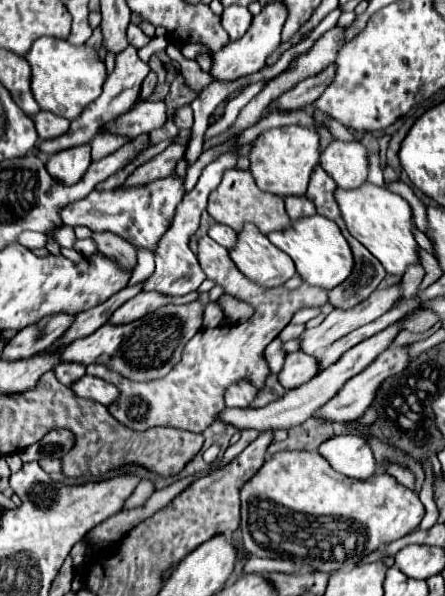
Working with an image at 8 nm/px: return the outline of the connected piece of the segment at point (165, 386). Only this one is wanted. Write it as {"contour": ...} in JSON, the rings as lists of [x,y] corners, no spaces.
{"contour":[[[204,237],[204,247],[200,247],[198,251],[198,261],[206,271],[208,279],[216,281],[228,295],[250,303],[256,309],[256,313],[246,323],[238,325],[226,323],[216,329],[198,331],[186,343],[180,363],[176,363],[166,377],[156,381],[138,383],[118,375],[116,371],[110,371],[106,365],[88,365],[86,367],[88,375],[114,383],[120,389],[120,399],[112,403],[108,411],[110,415],[114,415],[114,419],[118,419],[118,423],[122,423],[128,429],[146,431],[150,427],[176,427],[192,433],[202,433],[226,409],[224,391],[232,383],[240,379],[250,379],[258,389],[262,389],[264,379],[270,373],[268,363],[264,359],[264,349],[290,323],[294,311],[302,307],[320,307],[328,303],[326,291],[322,287],[312,287],[308,283],[302,283],[298,289],[292,291],[284,287],[264,289],[256,285],[238,271],[238,267],[232,263],[228,255],[228,249],[220,247],[210,237]]]}

